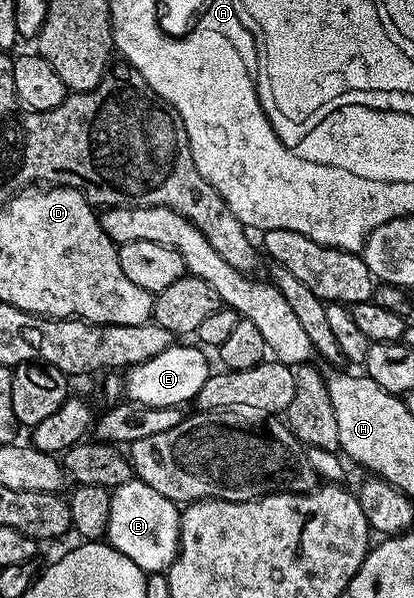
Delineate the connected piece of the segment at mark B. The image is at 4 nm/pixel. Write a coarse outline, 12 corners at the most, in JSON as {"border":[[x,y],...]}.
{"border":[[146,482],[111,489],[107,543],[146,574],[180,552],[181,509]]}

